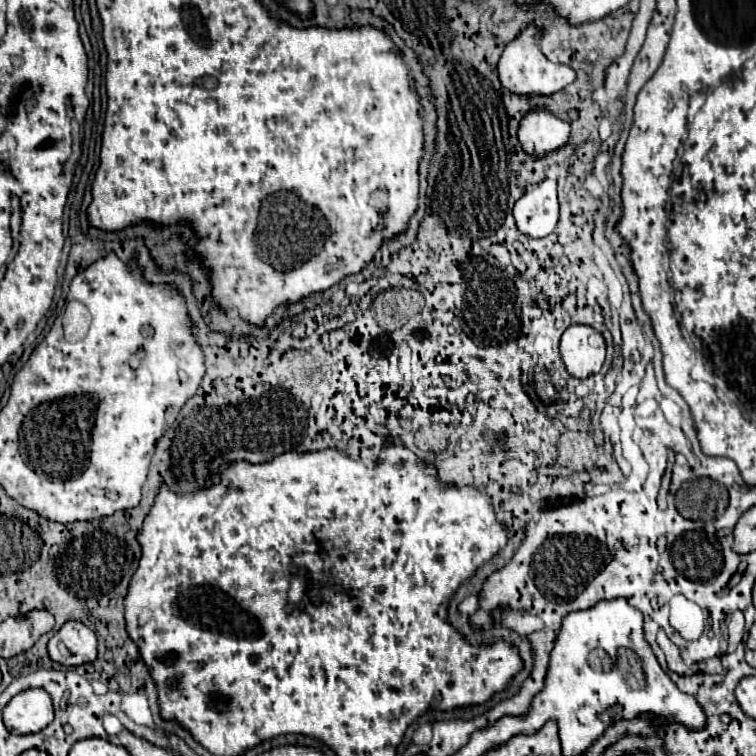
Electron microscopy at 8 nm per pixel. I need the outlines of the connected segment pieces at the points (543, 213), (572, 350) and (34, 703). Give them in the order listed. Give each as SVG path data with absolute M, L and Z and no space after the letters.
M547 178L527 190L513 206L517 228L529 238L543 238L557 226L557 182Z
M585 324L569 326L561 336L561 358L573 378L587 378L601 370L605 340L601 332Z
M43 688L19 692L3 708L3 724L11 734L35 734L51 722L53 704Z

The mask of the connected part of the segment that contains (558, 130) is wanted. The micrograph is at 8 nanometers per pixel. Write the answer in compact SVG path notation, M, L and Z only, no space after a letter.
M533 108L521 120L517 136L525 152L543 156L545 152L557 150L569 142L569 124L543 108Z

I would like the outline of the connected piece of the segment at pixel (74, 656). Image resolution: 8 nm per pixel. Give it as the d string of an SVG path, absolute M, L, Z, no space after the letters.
M69 620L49 640L49 656L61 666L81 666L97 658L97 636L83 622Z

